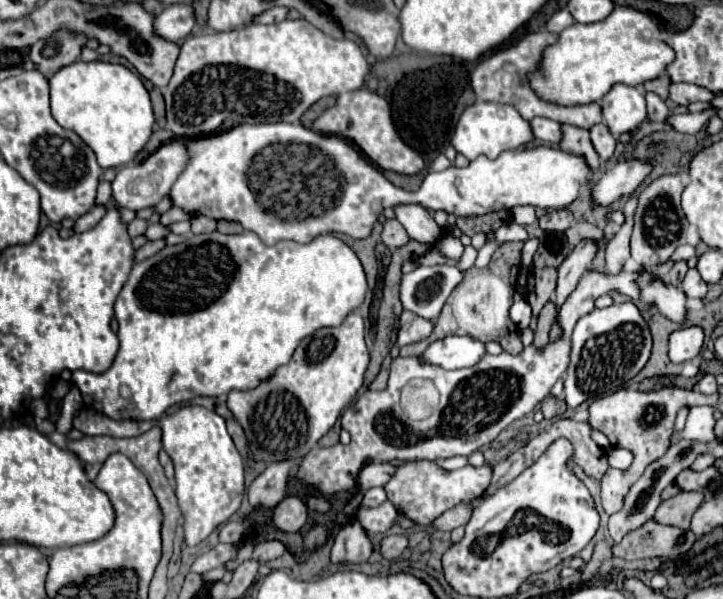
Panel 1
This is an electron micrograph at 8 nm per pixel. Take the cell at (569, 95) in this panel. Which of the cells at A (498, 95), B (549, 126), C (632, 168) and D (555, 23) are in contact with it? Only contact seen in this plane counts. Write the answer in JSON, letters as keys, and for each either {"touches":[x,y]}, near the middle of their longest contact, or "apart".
{"A":{"touches":[547,99]},"B":"apart","C":"apart","D":{"touches":[567,27]}}

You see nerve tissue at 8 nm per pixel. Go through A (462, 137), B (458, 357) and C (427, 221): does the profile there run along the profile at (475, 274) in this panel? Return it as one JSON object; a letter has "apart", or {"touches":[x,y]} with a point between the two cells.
{"A":"apart","B":{"touches":[460,335]},"C":"apart"}

